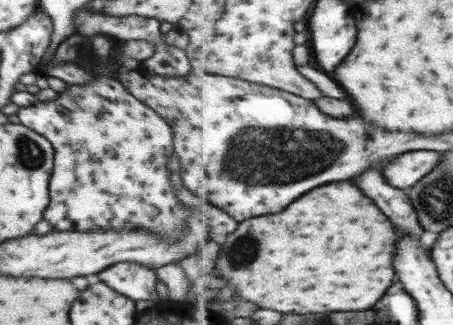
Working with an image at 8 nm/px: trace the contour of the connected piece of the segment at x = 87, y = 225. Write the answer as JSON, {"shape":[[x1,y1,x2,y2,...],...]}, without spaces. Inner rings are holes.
{"shape":[[108,75,106,77,94,77,90,81,90,85,68,85,64,91,58,93,58,97,54,99,54,103,56,103,58,111,52,111,52,115,50,115,50,111,46,111,44,105,38,105,38,103,34,103,30,107,20,107,16,111,16,117,20,119,19,124,24,125,24,127,30,127,32,131,44,137,46,141,50,141,53,150,53,166,50,172,50,181,48,181,50,203,48,203,48,207,46,207,46,211,42,215,42,219,52,225,53,231,94,231,95,229,104,231,109,227,113,227,113,229,141,227,146,231,153,231,154,235,159,235,159,237,163,237,164,239,179,239,183,230,183,223,186,223,187,211,184,209,184,195,178,195,180,199,176,199,170,180,168,180,169,171,167,170,167,163,169,163,169,157,175,155,172,135,170,135,170,126,154,110,137,101,132,97,131,93,127,93,126,89,114,79,114,76,110,76,110,79,108,79],[44,111,46,111,48,123,52,119,52,125,54,125,54,121,58,119,60,123,56,121,56,125,60,125,60,127,44,127]]}

